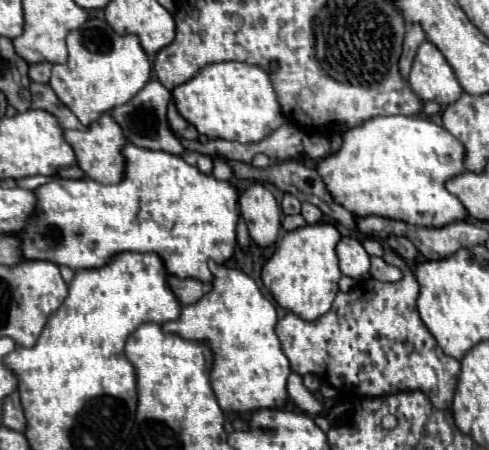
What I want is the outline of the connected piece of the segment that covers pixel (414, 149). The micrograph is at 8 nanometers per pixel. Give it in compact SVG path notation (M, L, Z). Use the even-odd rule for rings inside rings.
M374 116L364 120L360 126L348 128L342 134L342 146L316 162L316 172L324 180L326 190L348 212L354 216L378 214L384 218L402 220L418 226L446 226L456 220L464 220L468 214L460 200L444 188L444 182L464 170L462 144L446 132L442 126L422 116Z

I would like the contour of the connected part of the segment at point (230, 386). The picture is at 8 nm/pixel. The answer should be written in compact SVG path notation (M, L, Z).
M216 262L208 266L214 274L212 290L198 302L184 306L178 320L164 322L162 332L206 344L212 350L210 386L222 410L246 414L260 408L282 408L288 398L286 378L290 374L290 364L274 332L278 322L274 304L242 270Z

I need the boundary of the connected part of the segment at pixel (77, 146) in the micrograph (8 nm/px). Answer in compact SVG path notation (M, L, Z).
M102 114L86 130L64 130L64 140L74 148L76 164L86 174L86 178L100 184L118 184L122 180L124 158L120 150L126 144L126 140L122 138L122 130L118 130L118 124L112 118L108 118L108 114Z

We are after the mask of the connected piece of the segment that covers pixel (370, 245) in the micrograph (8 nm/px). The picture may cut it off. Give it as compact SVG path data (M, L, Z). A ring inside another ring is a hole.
M362 238L360 242L362 242L364 250L366 250L370 256L382 256L384 246L382 246L378 240L374 240L374 238Z

